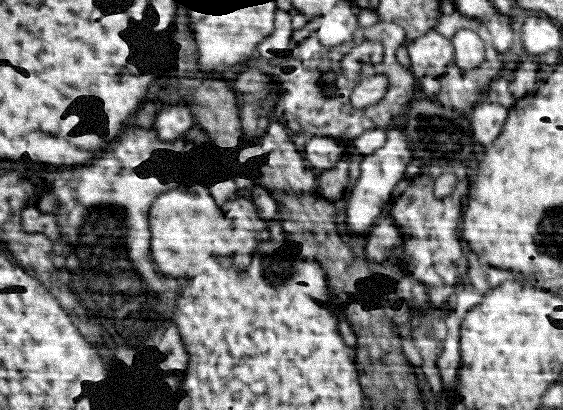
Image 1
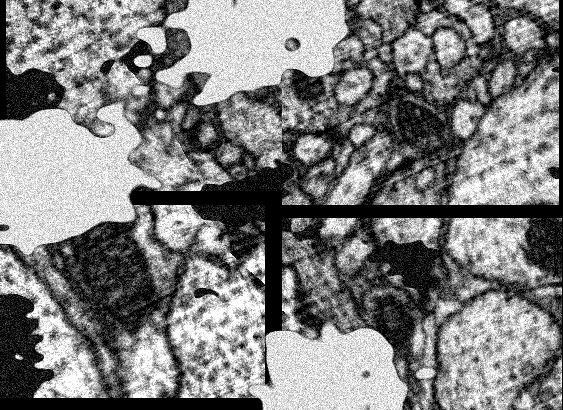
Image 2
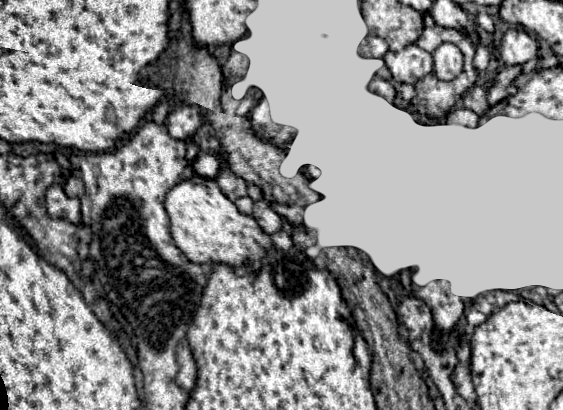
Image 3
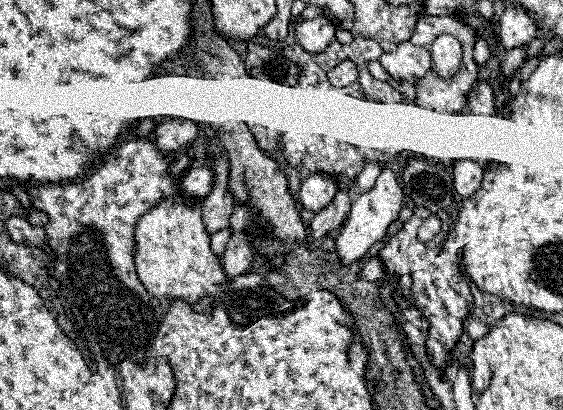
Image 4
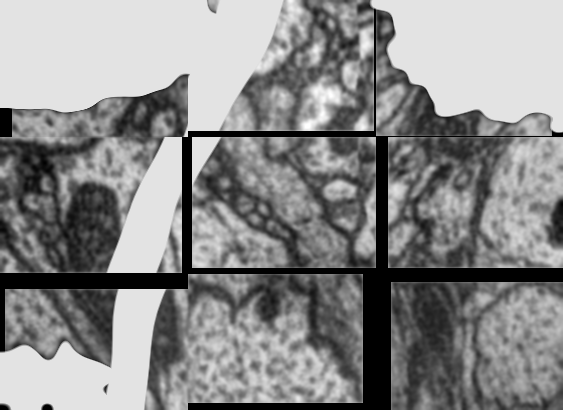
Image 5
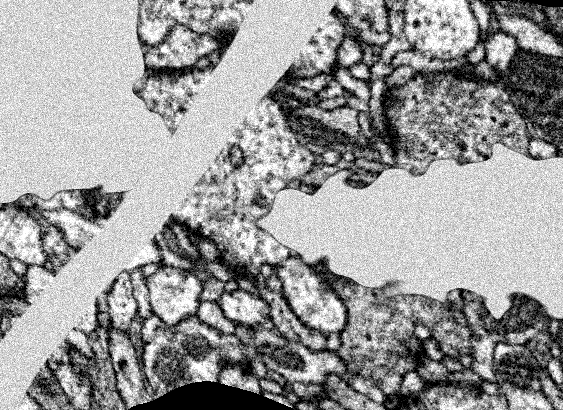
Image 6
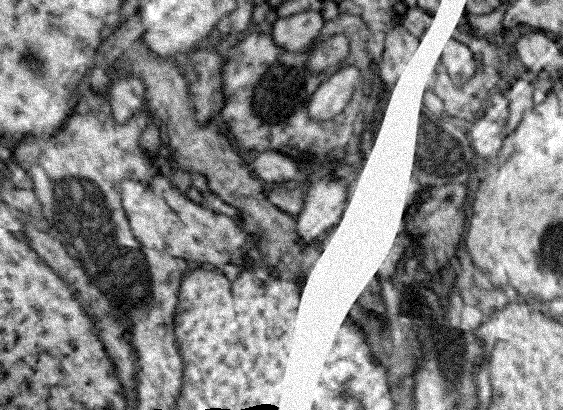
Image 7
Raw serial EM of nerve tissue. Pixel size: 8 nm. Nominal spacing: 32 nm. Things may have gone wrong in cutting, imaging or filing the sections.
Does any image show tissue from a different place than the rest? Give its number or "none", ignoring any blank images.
6

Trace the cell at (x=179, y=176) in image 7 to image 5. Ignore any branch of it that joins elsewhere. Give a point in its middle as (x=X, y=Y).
(x=244, y=203)

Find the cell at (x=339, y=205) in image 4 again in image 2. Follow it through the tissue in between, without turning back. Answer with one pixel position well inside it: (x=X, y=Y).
(x=319, y=177)

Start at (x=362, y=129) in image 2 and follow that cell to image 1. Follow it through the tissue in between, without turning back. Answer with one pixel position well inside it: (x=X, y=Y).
(x=370, y=141)

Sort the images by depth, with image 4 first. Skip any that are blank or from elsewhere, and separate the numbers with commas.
4, 3, 1, 2, 5, 7

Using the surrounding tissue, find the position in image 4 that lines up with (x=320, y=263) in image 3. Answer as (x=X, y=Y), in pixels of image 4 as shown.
(x=290, y=296)

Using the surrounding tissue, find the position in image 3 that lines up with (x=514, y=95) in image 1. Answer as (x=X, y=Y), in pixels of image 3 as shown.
(x=487, y=103)

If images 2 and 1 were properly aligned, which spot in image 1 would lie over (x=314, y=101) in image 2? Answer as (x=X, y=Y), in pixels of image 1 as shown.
(x=329, y=106)

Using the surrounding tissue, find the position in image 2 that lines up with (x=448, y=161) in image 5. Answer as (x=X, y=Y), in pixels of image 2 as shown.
(x=409, y=155)

